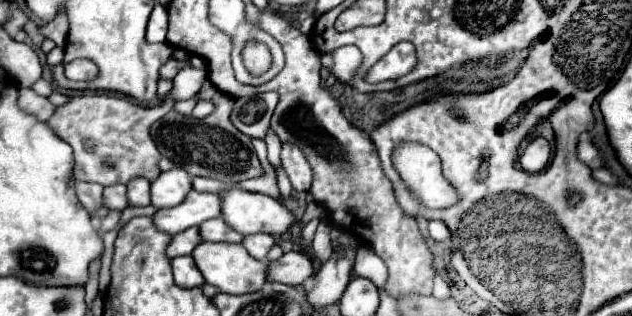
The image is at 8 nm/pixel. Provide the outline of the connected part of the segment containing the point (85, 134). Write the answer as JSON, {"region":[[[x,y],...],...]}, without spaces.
{"region":[[[72,96],[66,104],[58,106],[54,110],[54,114],[50,116],[50,120],[46,122],[52,132],[56,136],[60,136],[62,140],[66,140],[72,148],[74,148],[74,178],[76,180],[84,180],[84,182],[98,182],[102,186],[108,184],[128,184],[132,178],[146,178],[149,181],[155,180],[160,174],[158,170],[158,160],[160,160],[160,152],[150,136],[150,124],[156,122],[158,118],[162,118],[166,112],[170,112],[172,108],[172,100],[162,102],[158,106],[152,108],[144,108],[140,104],[132,104],[128,100],[122,98],[112,98],[112,96]]]}

